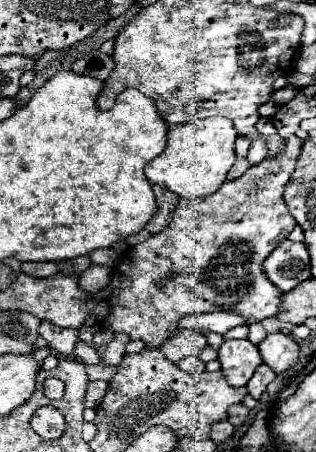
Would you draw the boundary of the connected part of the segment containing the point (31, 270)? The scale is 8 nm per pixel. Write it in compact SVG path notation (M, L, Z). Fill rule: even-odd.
M54 261L48 263L22 263L22 273L28 273L32 277L50 277L58 273L58 265Z

